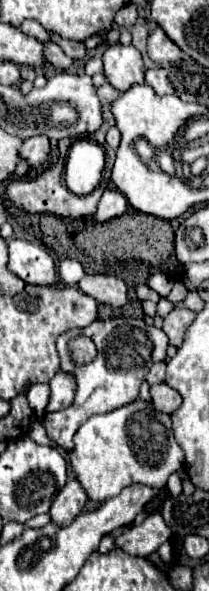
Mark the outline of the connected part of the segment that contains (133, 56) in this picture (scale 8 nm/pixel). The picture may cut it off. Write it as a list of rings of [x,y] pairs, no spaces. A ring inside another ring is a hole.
[[[132,44],[108,46],[102,54],[102,60],[104,60],[104,76],[116,90],[126,92],[134,84],[144,84],[142,56]]]

